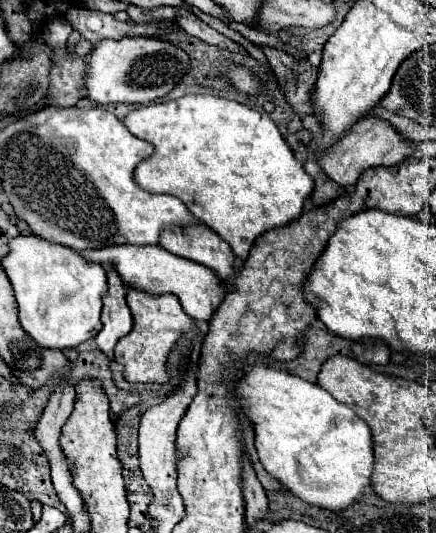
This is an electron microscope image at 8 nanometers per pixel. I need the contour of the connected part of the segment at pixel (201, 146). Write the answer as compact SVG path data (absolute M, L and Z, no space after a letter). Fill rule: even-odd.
M186 94L178 100L140 106L128 112L122 122L136 138L154 146L152 156L136 166L134 182L152 194L172 194L180 198L192 216L218 232L242 260L248 258L254 240L264 232L296 220L302 214L304 200L314 190L314 180L294 158L270 116L240 102L210 94Z

